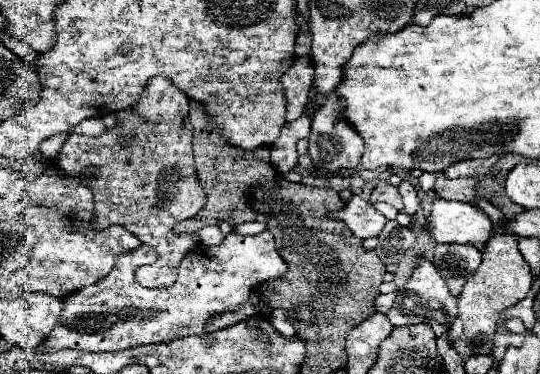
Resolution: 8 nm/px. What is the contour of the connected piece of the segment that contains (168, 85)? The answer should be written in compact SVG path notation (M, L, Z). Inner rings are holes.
M154 76L138 100L138 106L116 114L120 118L118 128L108 130L98 138L70 134L56 158L68 174L86 172L88 164L98 166L98 174L88 180L94 194L90 226L94 230L104 230L118 224L138 236L144 244L154 246L160 256L158 262L136 270L136 280L150 288L170 286L184 254L200 242L198 233L174 232L176 224L196 216L206 202L206 194L194 170L192 126L188 114L190 100L168 78ZM120 136L132 136L132 142L122 146Z

